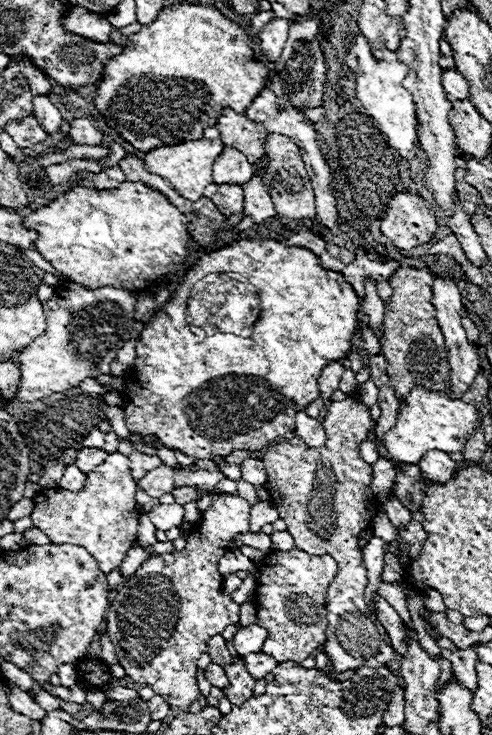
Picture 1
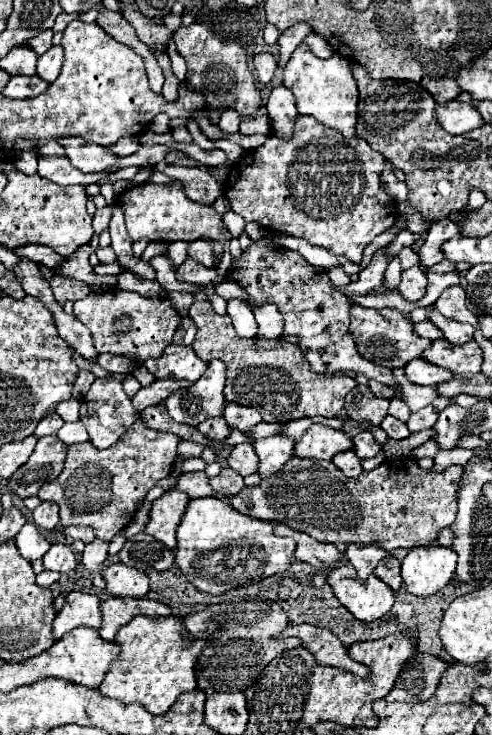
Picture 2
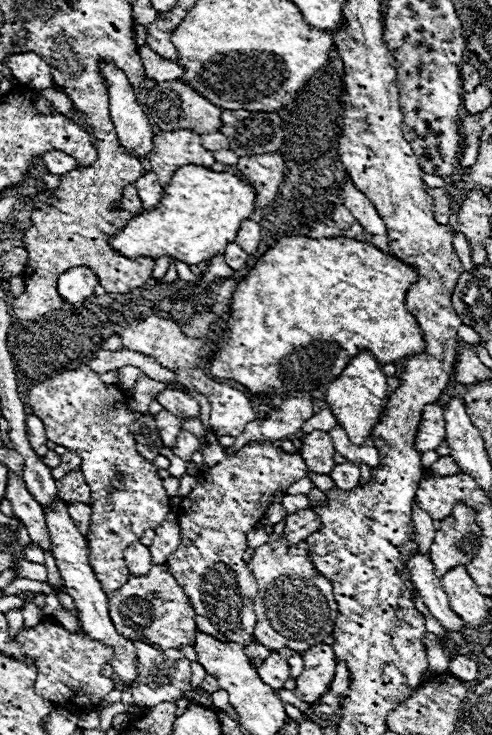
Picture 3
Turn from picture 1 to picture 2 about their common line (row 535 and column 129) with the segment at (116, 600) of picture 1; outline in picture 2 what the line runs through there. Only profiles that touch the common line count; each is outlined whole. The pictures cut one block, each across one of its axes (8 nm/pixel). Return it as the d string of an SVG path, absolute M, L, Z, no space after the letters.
M178 182L178 188L166 188L160 184L138 184L128 188L124 194L118 196L118 203L122 206L124 216L126 216L126 228L128 236L132 242L138 242L142 238L148 240L162 240L162 242L174 242L174 240L210 240L218 244L226 244L232 234L224 226L222 216L210 208L204 210L202 204L190 200L184 192L182 182Z

